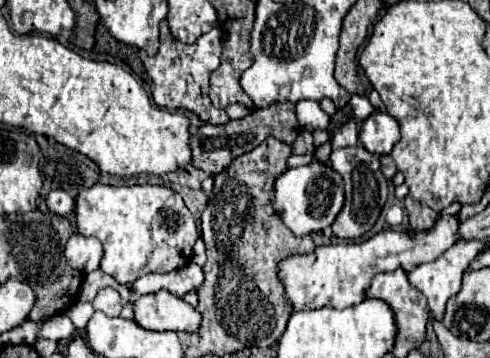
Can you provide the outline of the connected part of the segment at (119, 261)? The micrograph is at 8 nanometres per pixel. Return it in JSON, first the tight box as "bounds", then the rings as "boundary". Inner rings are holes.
{"bounds":[78,184,198,284],"boundary":[[[94,184],[78,194],[78,232],[102,242],[104,258],[100,268],[106,274],[114,276],[120,284],[126,284],[148,272],[172,272],[192,260],[192,246],[198,238],[198,230],[194,230],[196,220],[184,202],[174,202],[174,196],[176,192],[166,186],[116,188],[104,184]]]}

